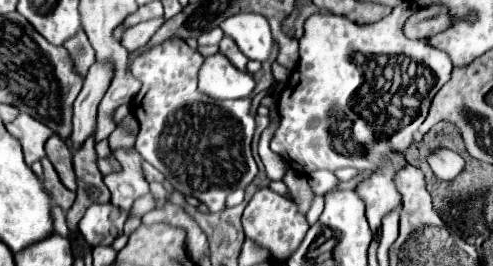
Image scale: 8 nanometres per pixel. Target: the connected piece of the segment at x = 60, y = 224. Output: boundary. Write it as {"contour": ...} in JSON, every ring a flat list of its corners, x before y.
{"contour":[[54,205,54,209,50,209,50,213,54,213,54,231,60,233,62,237,66,237,68,241,72,241,70,229,68,229,68,225,66,225,66,213,64,213,58,205]]}

